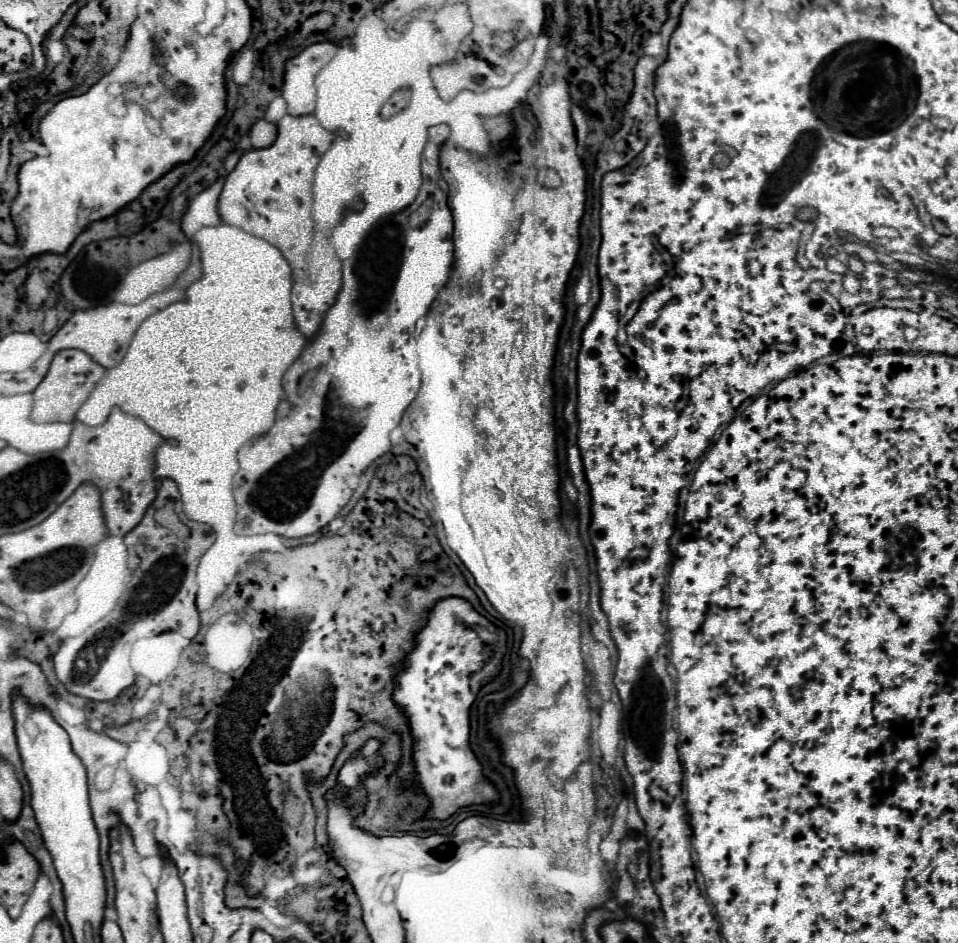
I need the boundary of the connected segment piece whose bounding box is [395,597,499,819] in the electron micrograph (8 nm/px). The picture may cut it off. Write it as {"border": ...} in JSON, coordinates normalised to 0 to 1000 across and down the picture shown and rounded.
{"border":[[[467,633],[458,637],[442,673],[437,673],[437,686],[425,697],[425,707],[416,716],[416,733],[412,733],[412,745],[427,758],[431,784],[433,784],[433,826],[450,847],[448,866],[467,869],[483,854],[515,852],[521,841],[502,822],[502,811],[490,794],[490,750],[496,737],[490,731],[490,716],[510,701],[513,688],[504,684],[500,673],[485,661],[508,659],[485,635]]]}

